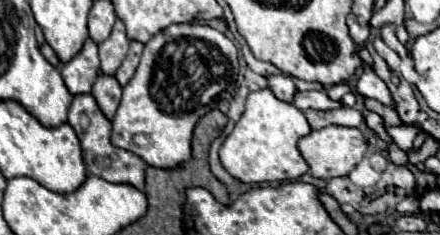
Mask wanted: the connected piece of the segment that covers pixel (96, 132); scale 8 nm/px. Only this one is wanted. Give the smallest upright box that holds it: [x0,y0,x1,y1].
[68,95,146,191]

